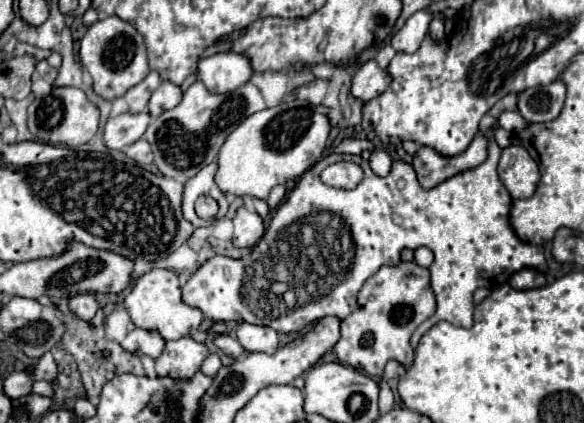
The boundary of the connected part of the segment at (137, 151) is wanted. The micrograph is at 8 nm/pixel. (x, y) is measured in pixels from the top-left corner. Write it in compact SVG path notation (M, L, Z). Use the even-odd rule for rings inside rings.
M142 137L142 139L138 139L136 143L132 143L132 145L128 145L126 149L124 149L124 153L130 157L130 159L134 159L138 165L146 165L146 163L152 163L154 159L152 159L152 149L148 147L148 141Z

